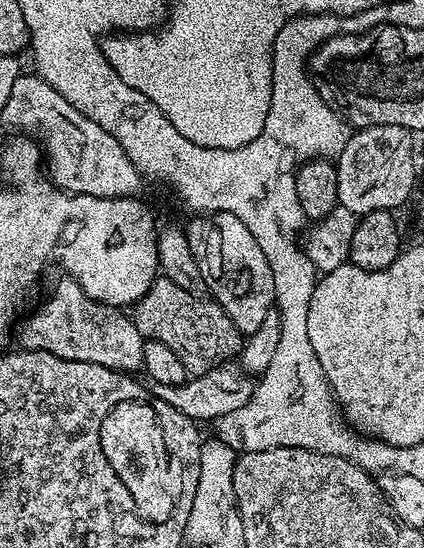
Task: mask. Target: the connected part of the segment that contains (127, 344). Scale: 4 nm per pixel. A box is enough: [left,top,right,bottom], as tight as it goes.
[18,276,146,374]

